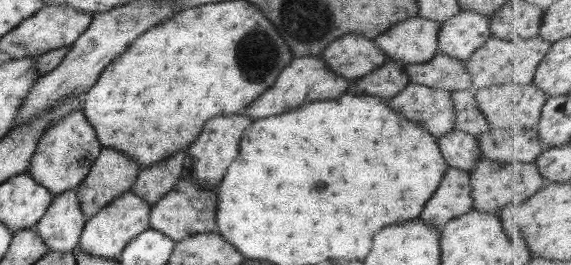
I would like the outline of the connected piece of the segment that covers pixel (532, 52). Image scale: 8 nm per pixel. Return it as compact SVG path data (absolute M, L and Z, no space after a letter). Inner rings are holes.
M538 35L530 39L501 40L490 36L464 61L470 74L470 91L496 84L532 84L540 63L552 49L553 43Z

